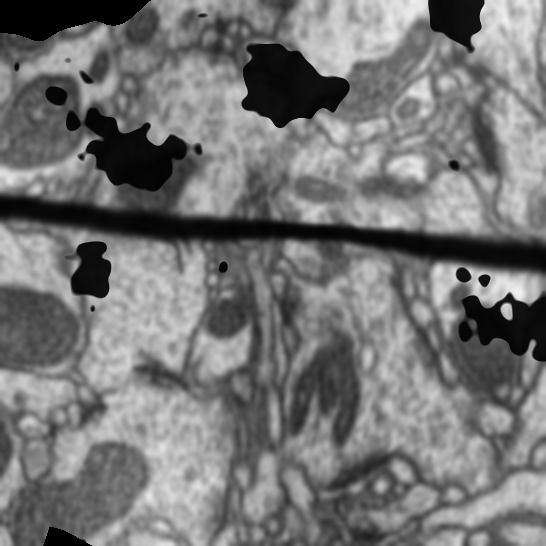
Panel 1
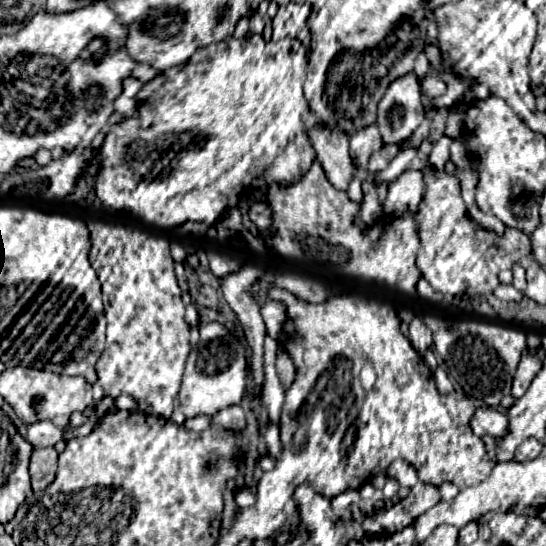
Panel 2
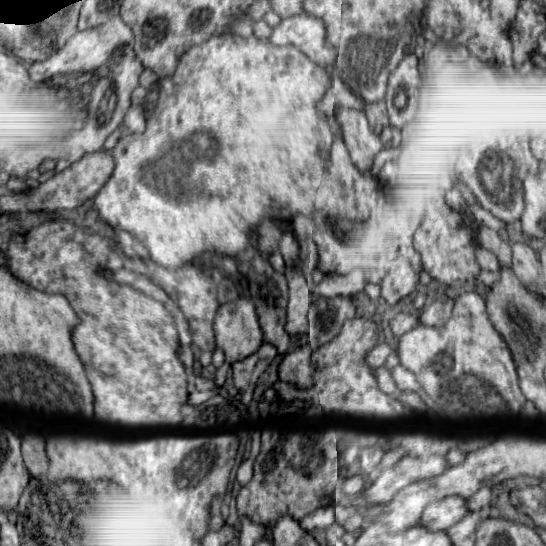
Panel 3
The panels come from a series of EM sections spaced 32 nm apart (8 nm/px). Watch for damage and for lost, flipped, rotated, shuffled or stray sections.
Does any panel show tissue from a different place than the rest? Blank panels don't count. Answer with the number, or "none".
none

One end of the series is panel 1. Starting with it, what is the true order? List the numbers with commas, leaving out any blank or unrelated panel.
1, 2, 3

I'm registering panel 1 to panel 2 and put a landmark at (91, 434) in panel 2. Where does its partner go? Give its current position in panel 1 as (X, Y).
(79, 430)

